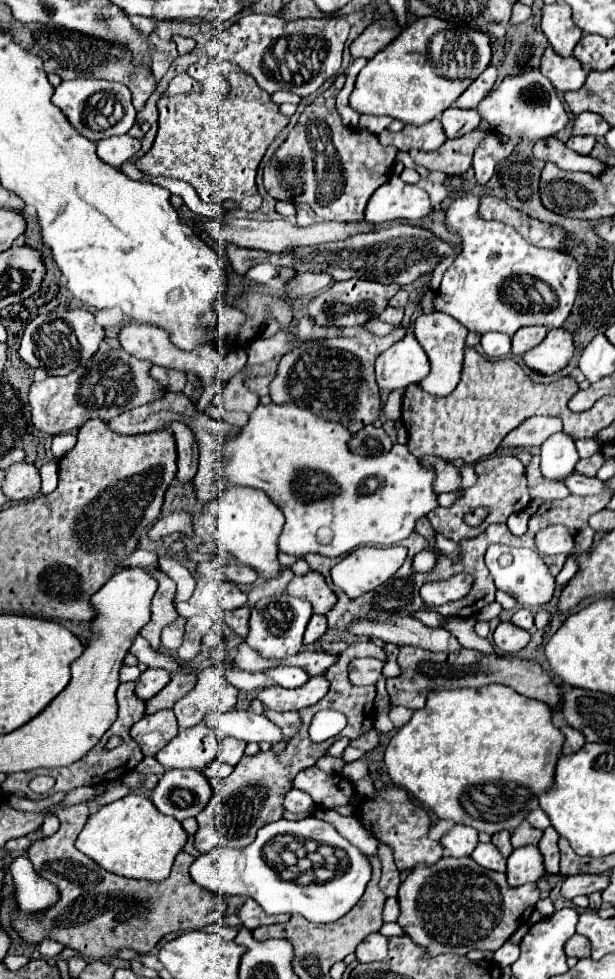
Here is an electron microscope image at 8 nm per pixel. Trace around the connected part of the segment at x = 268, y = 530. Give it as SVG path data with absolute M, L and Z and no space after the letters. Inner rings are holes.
M227 483L221 497L203 507L201 523L205 527L215 527L211 535L219 551L233 555L239 563L251 567L259 577L273 579L285 569L277 561L277 539L283 529L283 513L265 493Z

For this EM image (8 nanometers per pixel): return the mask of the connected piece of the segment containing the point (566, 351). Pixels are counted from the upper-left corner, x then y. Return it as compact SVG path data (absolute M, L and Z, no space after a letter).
M551 329L537 347L523 355L523 361L529 369L537 373L553 375L561 371L571 361L571 357L573 357L571 333L565 333L565 329Z

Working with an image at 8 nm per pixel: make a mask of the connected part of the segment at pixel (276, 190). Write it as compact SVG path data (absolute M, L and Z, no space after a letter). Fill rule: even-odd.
M339 75L327 91L305 107L285 143L271 155L263 171L265 191L277 201L291 199L297 207L299 227L323 221L363 221L369 197L391 177L397 149L383 147L373 133L343 125L335 109L335 95L343 83L345 77Z

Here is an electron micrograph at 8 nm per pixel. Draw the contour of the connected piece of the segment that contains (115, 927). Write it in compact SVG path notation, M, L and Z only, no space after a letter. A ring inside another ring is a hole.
M51 805L49 807L61 821L55 835L39 839L27 851L35 871L55 883L61 891L61 899L41 915L23 915L19 909L13 915L13 927L27 943L39 943L51 937L65 947L77 949L87 961L109 959L113 951L131 947L137 953L149 953L159 939L179 929L201 929L225 915L225 903L217 901L217 895L201 889L189 877L189 865L195 861L193 855L181 851L175 857L171 875L163 881L129 879L115 873L107 873L93 859L81 855L75 849L75 839L89 819L89 807L79 805ZM133 895L133 897L131 897ZM215 897L215 901L213 901Z

